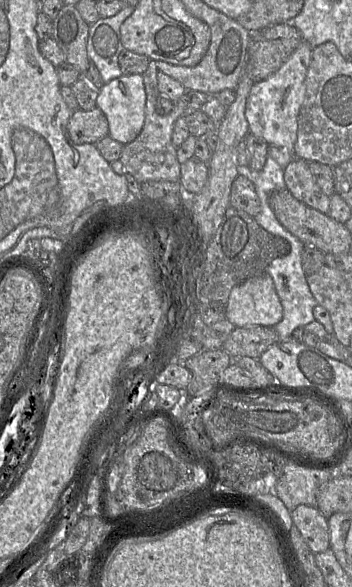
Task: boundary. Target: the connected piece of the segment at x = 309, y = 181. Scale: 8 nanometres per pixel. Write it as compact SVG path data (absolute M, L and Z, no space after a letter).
M297 157L293 158L284 168L284 181L286 188L297 200L328 215L330 197L316 183L308 161Z

